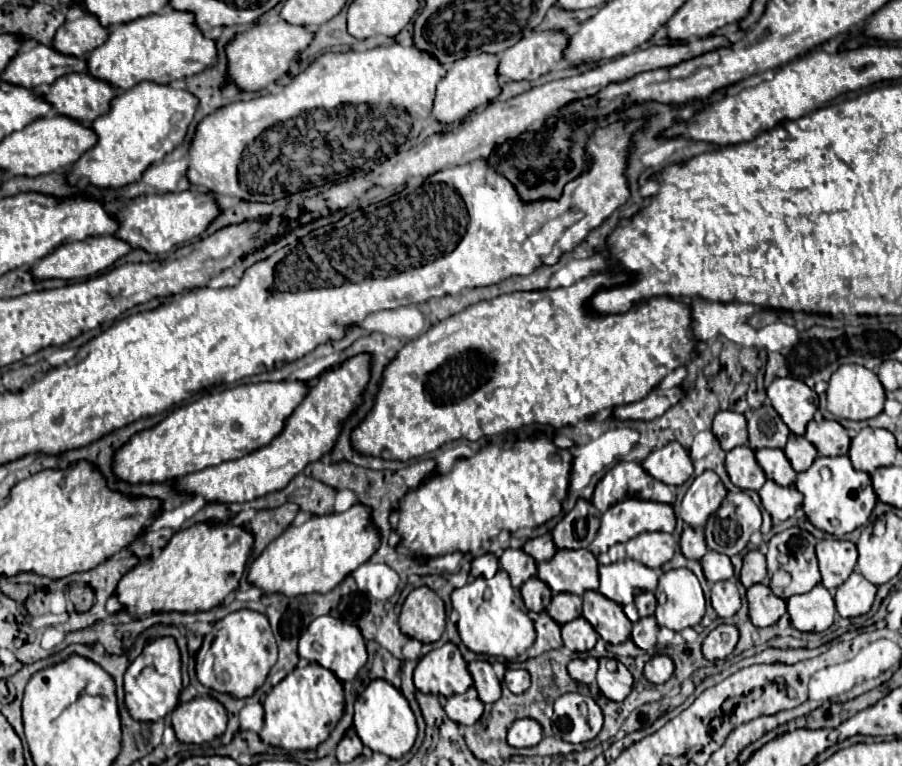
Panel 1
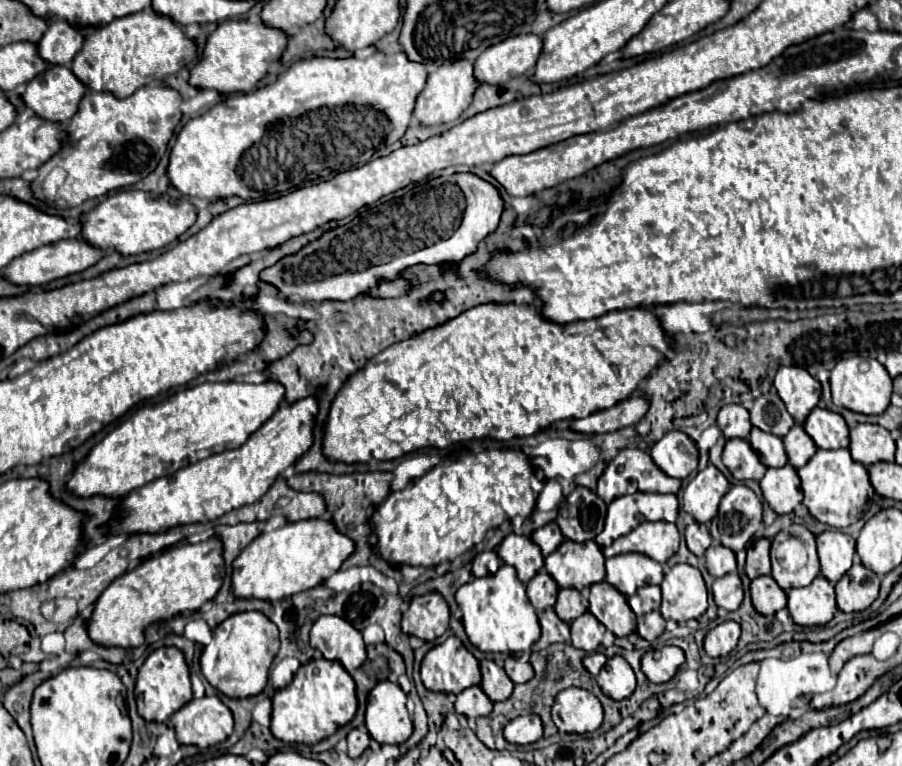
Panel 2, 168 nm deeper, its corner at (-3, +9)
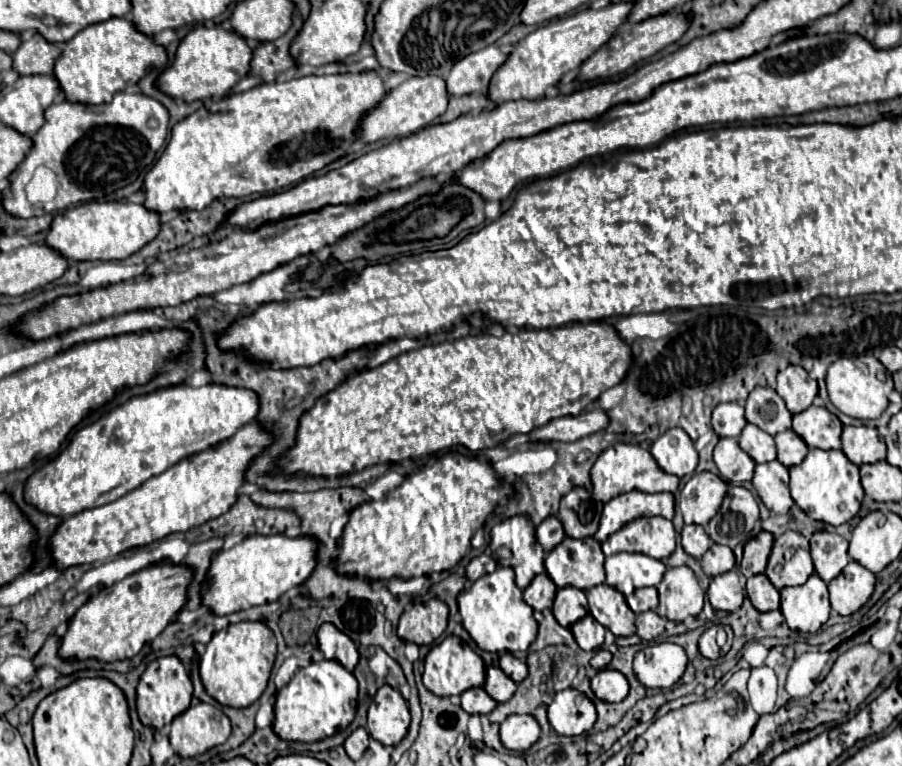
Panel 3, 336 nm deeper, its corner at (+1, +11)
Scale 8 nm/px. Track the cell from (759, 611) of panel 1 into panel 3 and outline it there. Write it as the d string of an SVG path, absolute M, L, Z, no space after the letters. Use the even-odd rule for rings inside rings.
M766 575L750 577L746 581L746 593L760 613L780 609L780 591L770 583Z

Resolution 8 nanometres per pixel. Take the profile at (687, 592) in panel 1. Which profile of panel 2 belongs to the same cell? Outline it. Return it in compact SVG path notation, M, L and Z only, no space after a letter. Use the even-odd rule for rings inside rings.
M674 565L662 581L662 617L684 623L708 609L708 589L692 565Z

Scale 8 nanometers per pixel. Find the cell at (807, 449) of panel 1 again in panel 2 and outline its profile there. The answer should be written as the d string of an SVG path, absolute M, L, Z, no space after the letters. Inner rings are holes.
M794 425L786 435L784 435L784 447L786 447L786 455L788 455L788 463L794 469L800 469L802 465L806 465L810 461L810 457L816 453L816 445L814 441L808 437L808 433L804 431L802 425Z

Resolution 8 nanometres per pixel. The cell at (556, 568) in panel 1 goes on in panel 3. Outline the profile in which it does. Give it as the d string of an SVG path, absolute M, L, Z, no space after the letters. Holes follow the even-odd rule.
M566 537L558 547L546 555L546 573L558 587L578 587L582 591L606 581L604 553L600 543L592 537Z

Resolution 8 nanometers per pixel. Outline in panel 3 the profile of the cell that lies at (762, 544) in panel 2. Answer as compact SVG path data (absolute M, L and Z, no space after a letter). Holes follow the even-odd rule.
M760 531L756 537L752 537L744 545L744 559L740 563L740 571L744 577L752 577L758 573L764 573L766 561L772 549L774 537L768 531Z

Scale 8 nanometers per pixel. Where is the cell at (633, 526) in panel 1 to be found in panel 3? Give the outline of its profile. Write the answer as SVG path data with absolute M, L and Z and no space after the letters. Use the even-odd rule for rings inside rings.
M628 491L604 505L600 527L594 533L594 539L604 543L612 533L622 529L626 523L638 517L660 515L664 519L674 517L674 495L672 493L642 493Z

